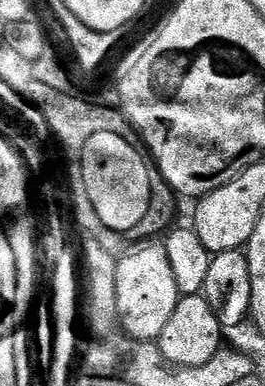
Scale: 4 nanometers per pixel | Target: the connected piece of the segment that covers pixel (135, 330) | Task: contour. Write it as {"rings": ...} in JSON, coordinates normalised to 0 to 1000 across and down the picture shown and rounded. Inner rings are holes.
{"rings":[[[551,630],[540,645],[506,645],[479,666],[449,663],[438,692],[438,795],[464,858],[521,883],[592,886],[604,858],[672,793],[675,754],[649,692],[634,684],[623,632]]]}

